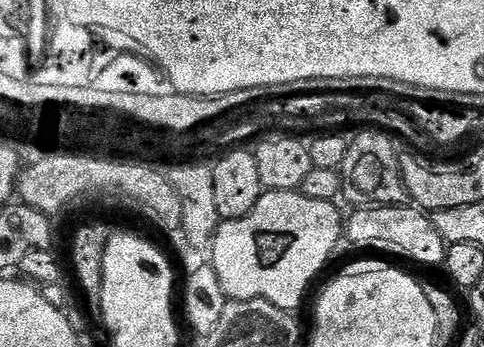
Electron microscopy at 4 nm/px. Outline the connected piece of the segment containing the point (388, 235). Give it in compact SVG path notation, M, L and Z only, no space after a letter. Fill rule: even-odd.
M405 205L403 207L362 207L351 212L353 215L347 216L343 224L342 231L356 247L361 247L364 253L376 253L372 251L381 251L384 255L397 255L400 259L409 259L412 263L421 263L424 267L443 268L444 258L449 249L449 244L444 242L442 233L434 229L432 217L429 212L415 206Z

